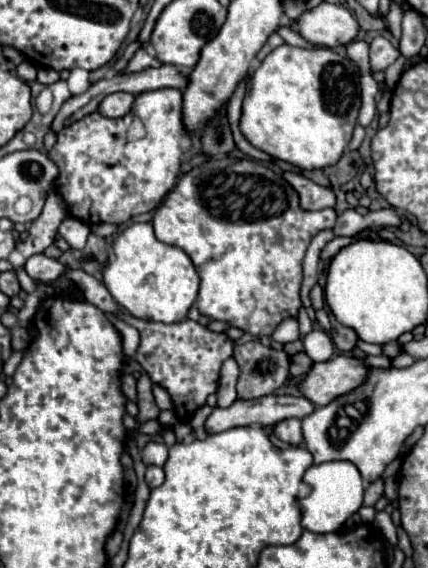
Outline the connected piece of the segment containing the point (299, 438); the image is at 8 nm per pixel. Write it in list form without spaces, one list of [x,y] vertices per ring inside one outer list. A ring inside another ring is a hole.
[[[285,419],[273,427],[273,433],[289,443],[289,445],[301,445],[303,443],[303,433],[301,433],[301,421],[299,419]]]

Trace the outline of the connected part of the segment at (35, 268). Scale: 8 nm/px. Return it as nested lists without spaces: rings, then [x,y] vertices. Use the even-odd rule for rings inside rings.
[[[43,253],[29,257],[25,263],[25,269],[27,269],[29,277],[33,277],[35,281],[41,281],[41,283],[53,283],[67,273],[67,267],[63,263],[59,263],[57,259],[51,259]]]

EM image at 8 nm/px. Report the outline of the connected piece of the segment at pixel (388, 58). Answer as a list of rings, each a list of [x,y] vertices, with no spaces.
[[[377,35],[371,41],[369,57],[371,57],[371,71],[373,73],[375,71],[385,71],[399,57],[399,49],[389,39],[385,39],[383,35]]]

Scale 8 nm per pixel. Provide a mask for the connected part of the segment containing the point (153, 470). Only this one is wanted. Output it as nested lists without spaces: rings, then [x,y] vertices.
[[[149,465],[149,467],[147,467],[147,473],[145,473],[145,483],[149,485],[149,489],[159,487],[163,481],[165,481],[163,469],[161,469],[161,467],[155,467],[155,465]]]

